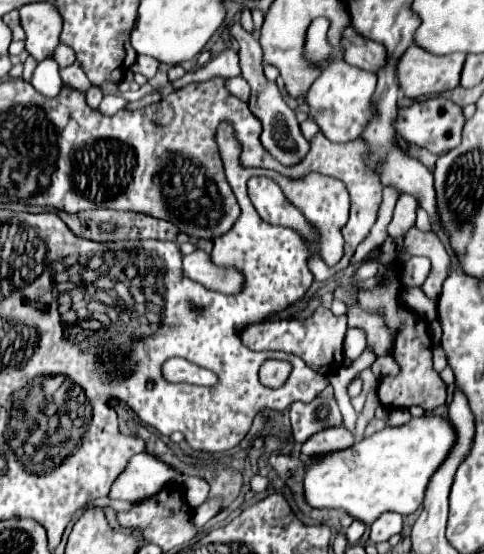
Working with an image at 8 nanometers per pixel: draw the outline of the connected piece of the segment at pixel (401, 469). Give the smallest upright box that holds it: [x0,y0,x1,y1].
[305,415,457,525]

